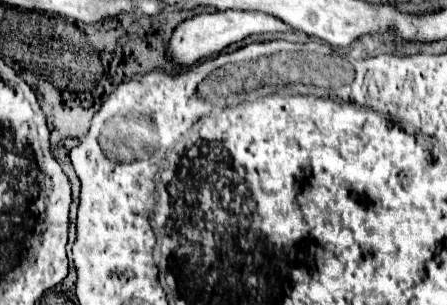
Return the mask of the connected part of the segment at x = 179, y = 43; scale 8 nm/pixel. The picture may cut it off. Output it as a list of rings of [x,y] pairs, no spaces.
[[[228,9],[228,11],[214,11],[214,13],[200,13],[200,15],[194,15],[186,21],[182,21],[174,31],[172,31],[172,37],[166,41],[164,45],[164,53],[166,57],[182,67],[182,65],[192,65],[204,57],[210,57],[214,53],[220,53],[224,47],[228,47],[230,43],[236,43],[236,41],[242,41],[250,35],[260,35],[260,33],[274,33],[274,31],[290,31],[290,27],[268,15],[268,13],[258,13],[258,11],[236,11],[236,9]]]

